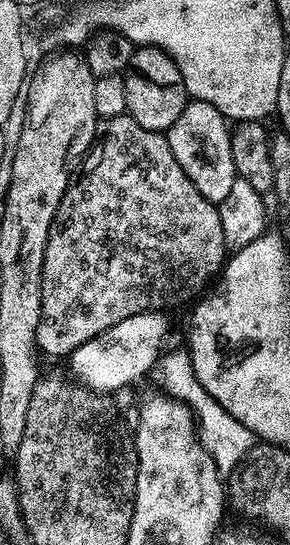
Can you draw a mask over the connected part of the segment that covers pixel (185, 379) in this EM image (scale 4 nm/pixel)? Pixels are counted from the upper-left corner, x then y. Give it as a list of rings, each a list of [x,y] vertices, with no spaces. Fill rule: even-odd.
[[[165,351],[160,359],[156,361],[155,376],[157,382],[168,391],[165,393],[171,399],[177,400],[191,409],[195,427],[198,429],[200,444],[208,452],[210,458],[213,459],[219,471],[228,474],[239,469],[242,461],[254,447],[252,431],[246,426],[242,426],[242,422],[238,422],[238,418],[234,418],[229,414],[213,396],[206,394],[206,390],[200,385],[194,374],[192,359],[188,357],[187,351]]]

